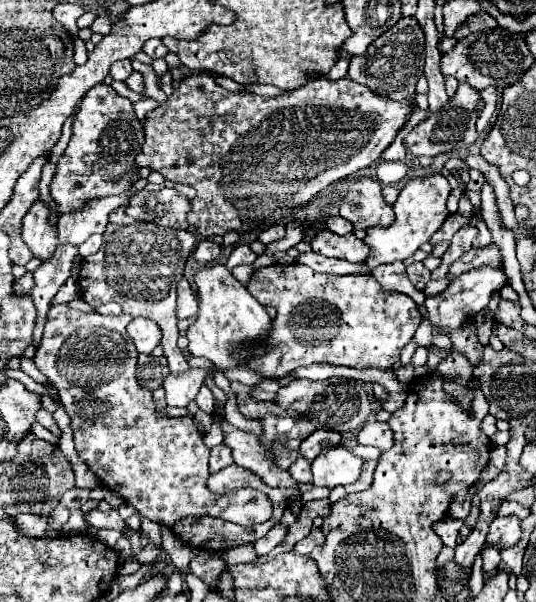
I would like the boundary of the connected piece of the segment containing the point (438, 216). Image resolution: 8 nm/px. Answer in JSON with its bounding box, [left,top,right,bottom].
[363,174,451,270]

